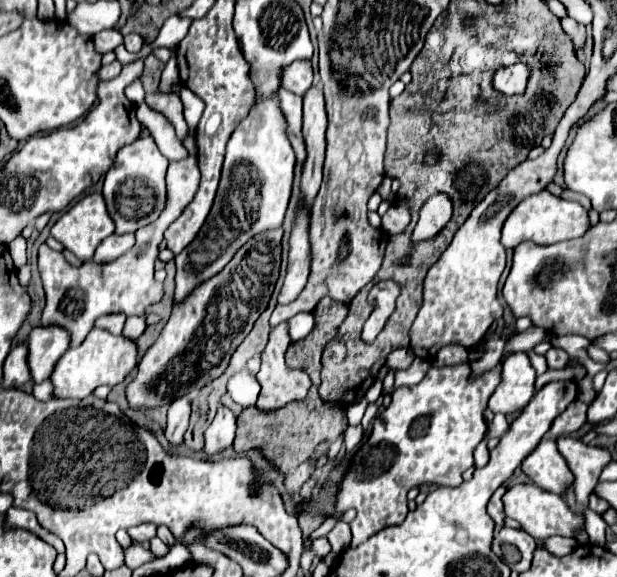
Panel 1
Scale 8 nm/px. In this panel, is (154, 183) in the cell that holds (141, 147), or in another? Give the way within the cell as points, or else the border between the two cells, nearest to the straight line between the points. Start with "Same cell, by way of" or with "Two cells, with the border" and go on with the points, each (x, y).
Same cell, by way of (154, 165)

